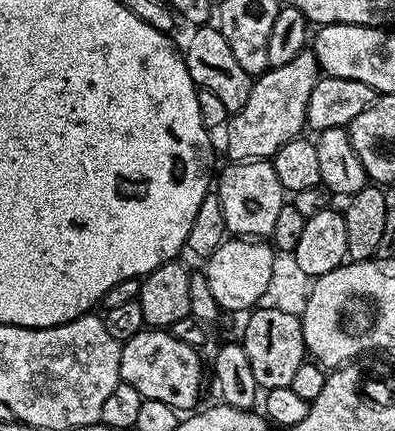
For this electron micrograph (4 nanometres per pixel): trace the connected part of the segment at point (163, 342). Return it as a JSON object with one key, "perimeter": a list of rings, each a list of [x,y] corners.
{"perimeter":[[[145,328],[120,348],[120,381],[138,388],[144,399],[162,400],[178,412],[197,409],[200,385],[204,382],[204,366],[200,363],[201,351],[190,344],[182,344],[167,329]]]}

